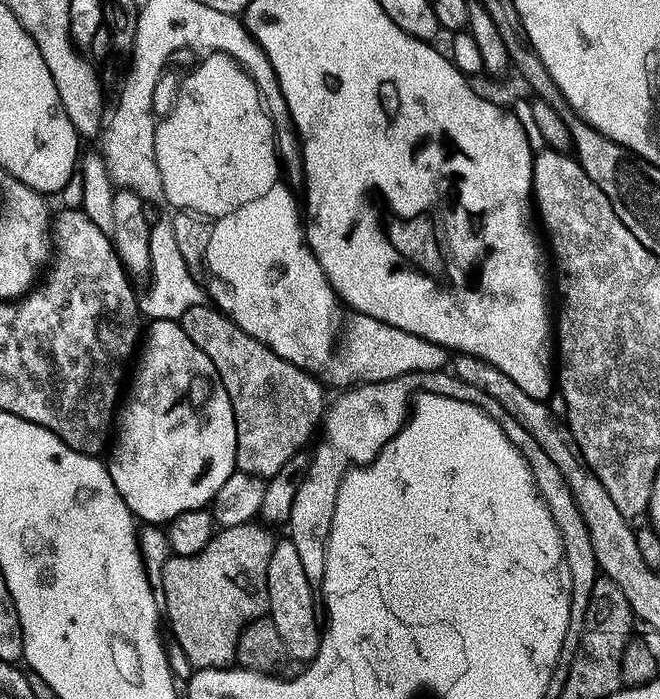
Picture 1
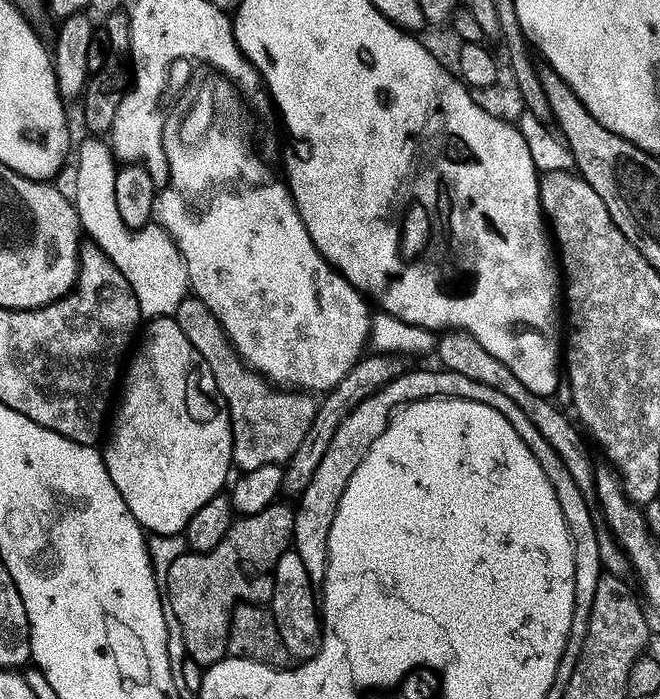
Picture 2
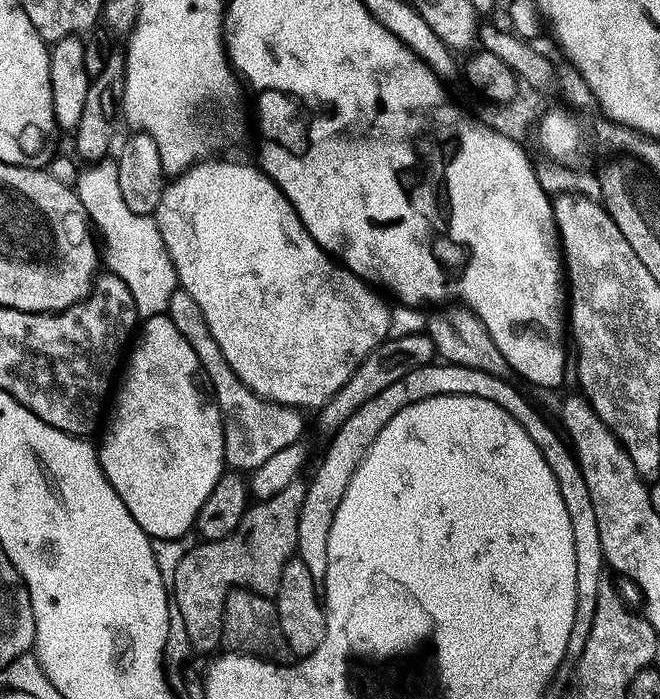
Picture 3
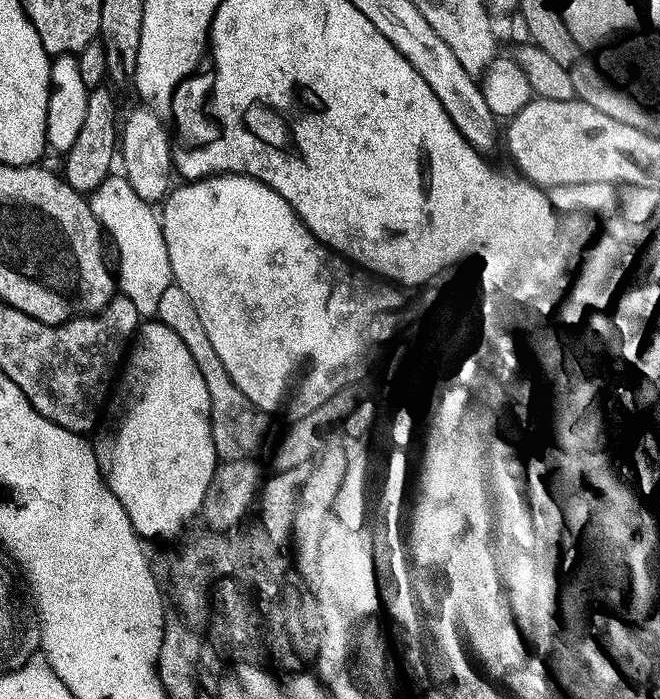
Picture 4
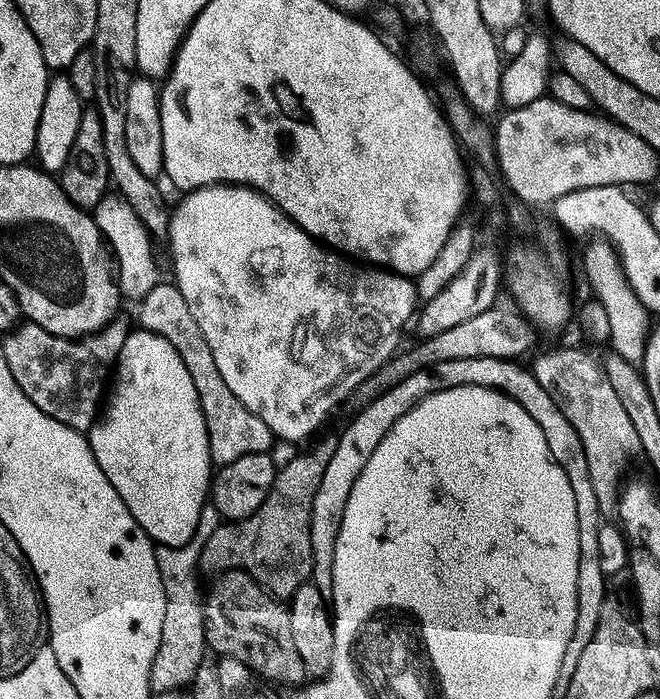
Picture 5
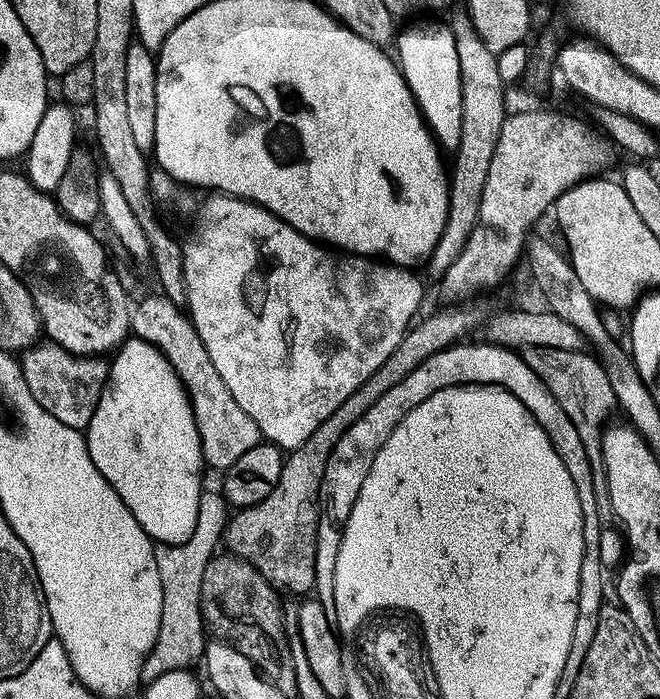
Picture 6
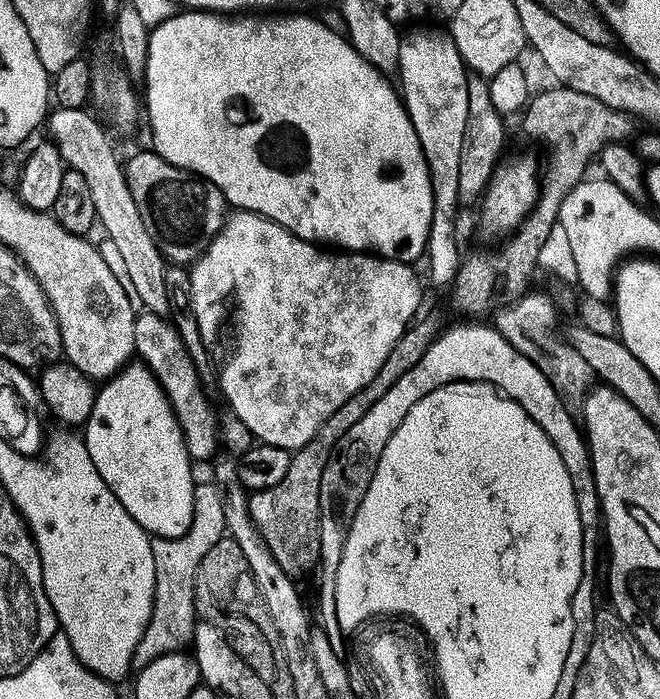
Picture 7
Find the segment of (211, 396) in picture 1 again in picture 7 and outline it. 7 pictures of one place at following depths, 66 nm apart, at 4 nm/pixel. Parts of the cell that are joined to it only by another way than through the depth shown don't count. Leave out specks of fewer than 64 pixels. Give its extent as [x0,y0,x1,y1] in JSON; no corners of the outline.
[82,362,197,540]

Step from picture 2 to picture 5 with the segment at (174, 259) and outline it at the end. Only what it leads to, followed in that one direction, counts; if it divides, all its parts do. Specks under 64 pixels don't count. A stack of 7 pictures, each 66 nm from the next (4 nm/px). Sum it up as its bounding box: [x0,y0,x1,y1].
[94,194,162,302]

